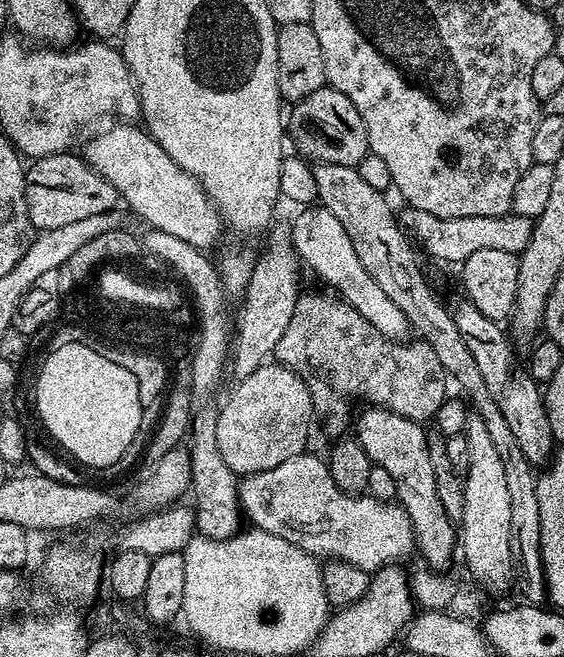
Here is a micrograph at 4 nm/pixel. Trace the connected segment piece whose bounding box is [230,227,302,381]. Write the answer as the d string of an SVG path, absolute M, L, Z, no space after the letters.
M280 228L271 229L272 237L268 240L268 253L264 261L257 263L252 269L252 277L248 287L242 293L244 309L240 312L240 333L235 333L234 343L230 348L230 368L237 381L250 378L254 370L258 370L275 353L278 338L286 334L286 326L290 326L290 318L294 314L296 299L302 294L302 287L296 281L297 254L287 231Z

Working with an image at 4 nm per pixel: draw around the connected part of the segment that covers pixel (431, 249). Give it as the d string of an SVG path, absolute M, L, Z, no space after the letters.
M408 208L406 214L408 214L407 231L415 237L418 244L420 239L419 247L421 249L424 247L430 255L437 256L448 264L459 265L478 250L506 250L519 254L528 245L528 239L532 236L533 221L529 217L515 214L478 218L442 218L441 220L434 214L426 214L426 210L417 208Z

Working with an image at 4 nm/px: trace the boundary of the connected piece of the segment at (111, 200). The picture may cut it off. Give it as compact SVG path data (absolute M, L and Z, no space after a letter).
M71 151L59 152L54 156L33 159L27 165L24 173L24 197L33 229L40 232L58 230L58 226L70 226L70 222L111 212L117 207L118 197L111 182L95 172L87 159L80 157L79 160L72 155Z

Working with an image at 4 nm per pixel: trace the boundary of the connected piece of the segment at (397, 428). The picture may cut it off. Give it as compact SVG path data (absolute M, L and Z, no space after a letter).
M364 406L360 413L354 416L354 436L360 441L362 450L372 459L373 465L380 465L390 474L396 487L396 497L400 507L406 510L406 514L412 523L412 529L416 535L415 551L425 560L427 567L432 570L447 569L452 555L458 552L458 528L454 521L448 517L446 510L442 510L442 501L438 498L438 482L434 474L434 466L430 463L430 450L428 449L428 432L425 425L419 420L402 418L402 414L394 414L385 408Z

